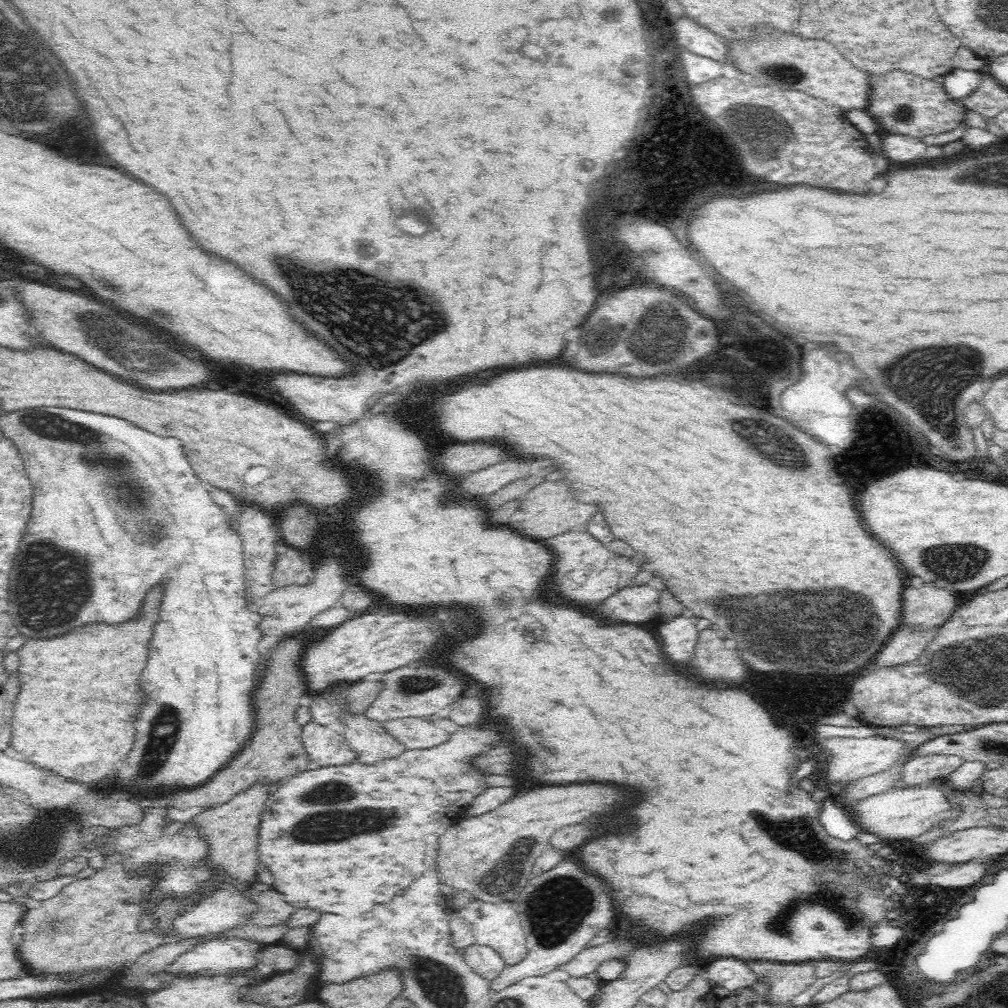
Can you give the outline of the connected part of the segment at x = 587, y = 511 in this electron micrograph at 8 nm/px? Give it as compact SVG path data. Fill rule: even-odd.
M546 482L546 484L532 488L530 492L526 492L524 516L522 516L522 522L518 522L516 534L530 538L530 540L546 540L546 538L558 536L562 532L584 531L586 523L594 513L596 513L594 506L584 506L584 504L572 502L568 498L568 494L564 494L564 486L556 486L556 482ZM532 524L536 524L536 526L532 526ZM558 524L562 524L562 526L558 526Z

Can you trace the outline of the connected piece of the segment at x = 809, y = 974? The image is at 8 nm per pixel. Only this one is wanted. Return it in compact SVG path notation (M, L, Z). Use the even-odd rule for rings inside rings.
M814 958L797 963L769 960L744 960L760 979L759 984L772 998L772 1004L790 1003L816 980Z

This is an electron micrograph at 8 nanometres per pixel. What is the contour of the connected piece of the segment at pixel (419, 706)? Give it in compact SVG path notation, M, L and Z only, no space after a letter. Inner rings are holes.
M420 666L420 668L398 668L384 673L381 680L383 687L378 696L384 696L384 704L378 708L377 720L382 724L390 719L399 719L406 716L432 716L444 710L448 704L458 702L467 689L464 680L450 670L442 670L440 666Z

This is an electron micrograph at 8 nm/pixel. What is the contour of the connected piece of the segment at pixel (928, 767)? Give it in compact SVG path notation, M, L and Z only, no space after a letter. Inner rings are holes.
M914 756L906 758L899 768L899 777L892 789L908 788L928 782L938 777L946 777L954 772L965 760L960 756Z

